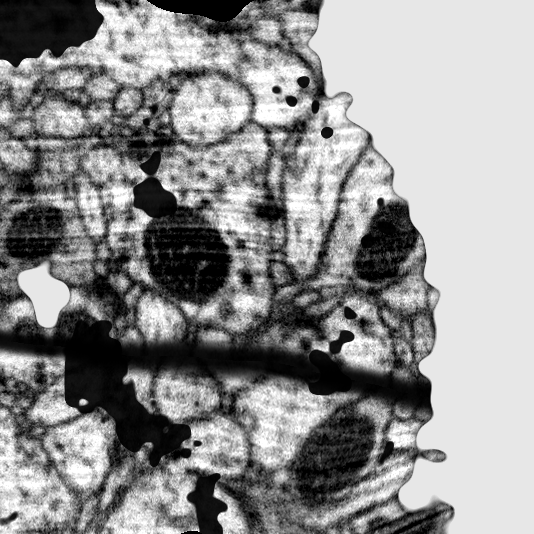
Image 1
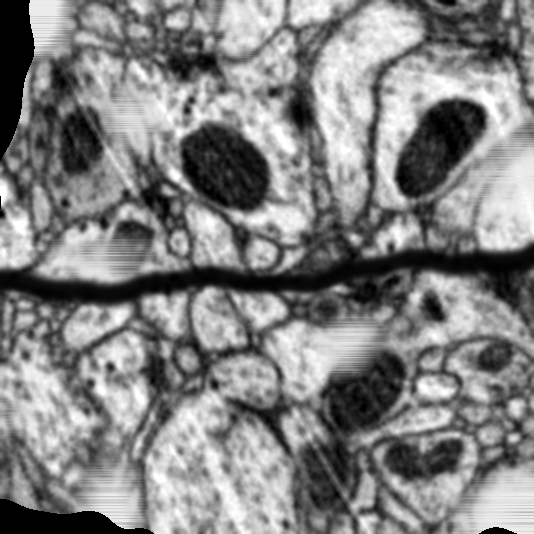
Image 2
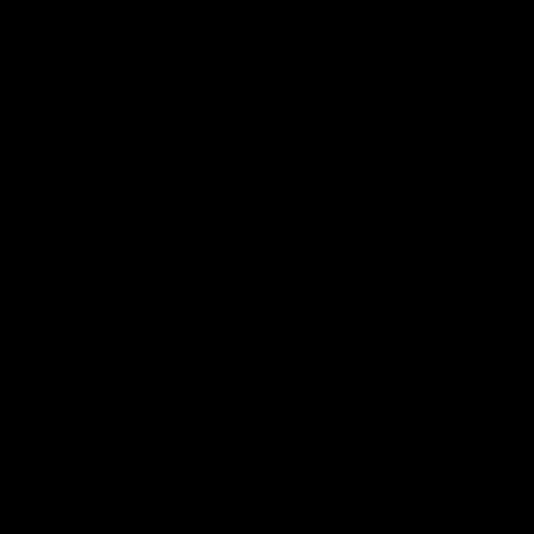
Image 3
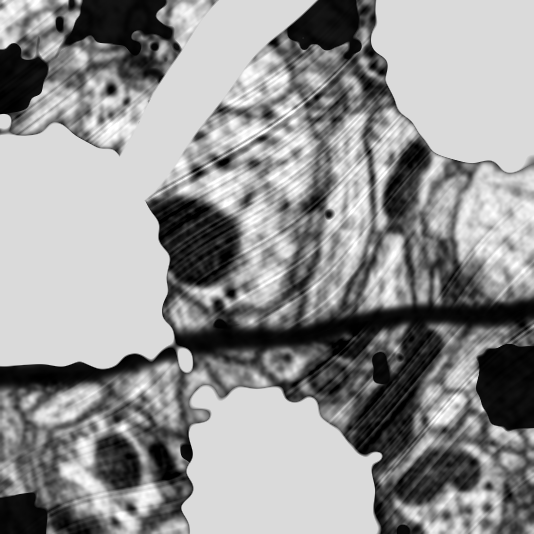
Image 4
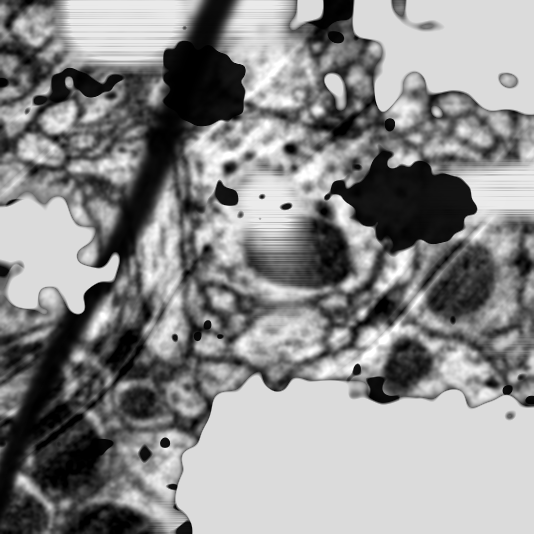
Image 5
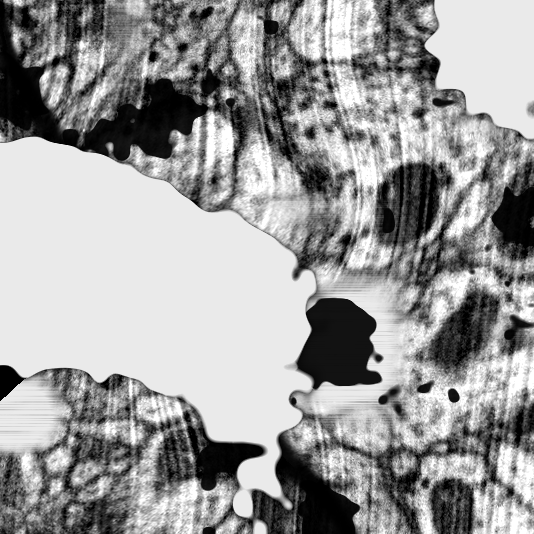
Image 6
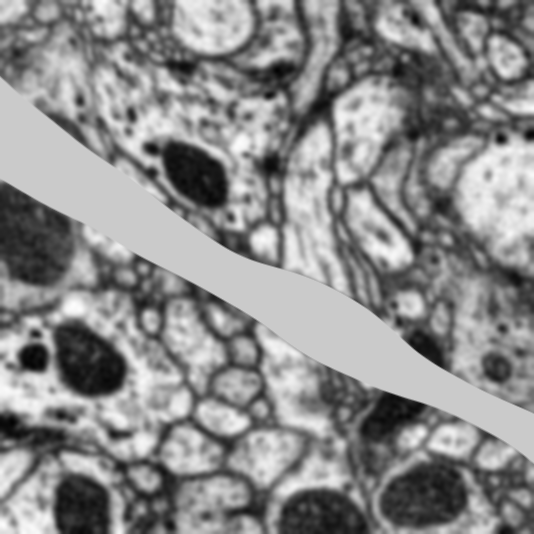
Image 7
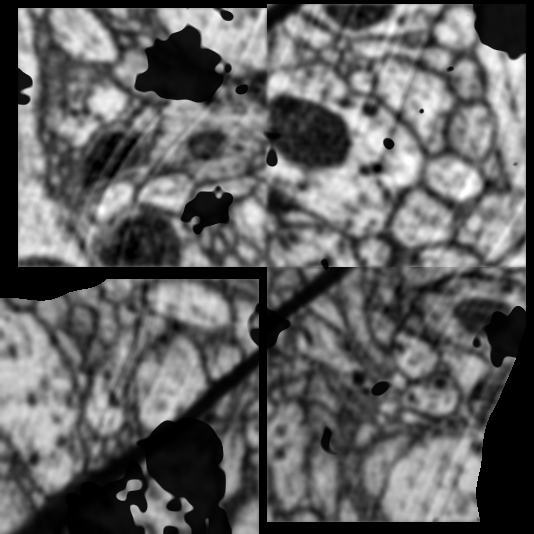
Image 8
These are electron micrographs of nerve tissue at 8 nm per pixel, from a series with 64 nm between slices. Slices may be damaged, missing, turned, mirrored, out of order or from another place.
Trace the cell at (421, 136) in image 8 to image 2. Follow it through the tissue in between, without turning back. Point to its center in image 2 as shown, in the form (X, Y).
(214, 255)

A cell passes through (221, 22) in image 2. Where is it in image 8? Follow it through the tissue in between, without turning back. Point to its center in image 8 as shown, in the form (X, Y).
(171, 387)

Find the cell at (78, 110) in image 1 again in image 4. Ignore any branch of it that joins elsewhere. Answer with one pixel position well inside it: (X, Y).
(46, 50)

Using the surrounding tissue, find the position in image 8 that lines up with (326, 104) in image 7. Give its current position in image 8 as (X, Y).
(250, 461)

